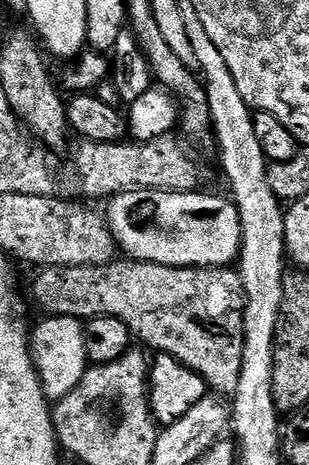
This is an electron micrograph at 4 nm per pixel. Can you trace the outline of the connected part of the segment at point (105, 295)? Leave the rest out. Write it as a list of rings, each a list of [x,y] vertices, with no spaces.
[[[124,258],[101,268],[45,268],[32,280],[32,296],[48,316],[73,316],[87,322],[93,316],[113,316],[131,330],[133,337],[153,348],[153,353],[178,358],[200,373],[217,397],[231,398],[238,390],[244,353],[244,287],[239,271],[227,268],[171,268]]]

